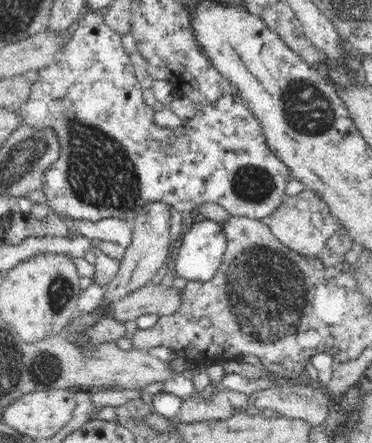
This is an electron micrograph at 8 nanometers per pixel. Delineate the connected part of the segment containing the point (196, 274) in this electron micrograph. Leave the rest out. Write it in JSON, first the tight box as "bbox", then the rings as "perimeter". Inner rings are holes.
{"bbox":[172,219,226,282],"perimeter":[[[210,219],[193,223],[179,246],[172,278],[207,282],[216,276],[226,252],[221,224]]]}

